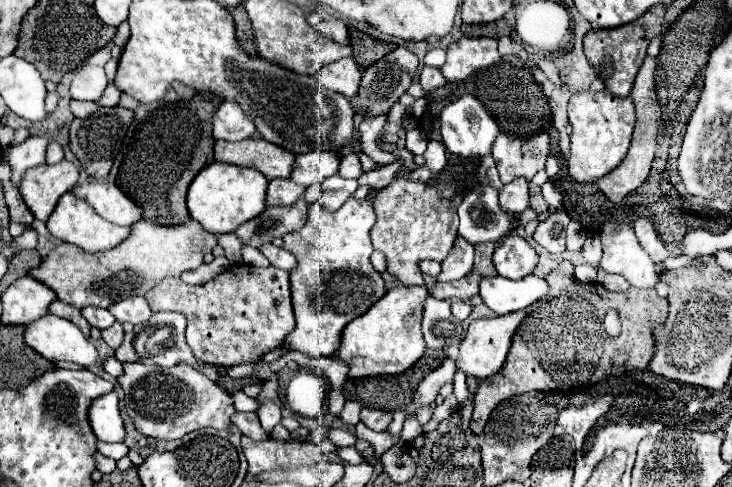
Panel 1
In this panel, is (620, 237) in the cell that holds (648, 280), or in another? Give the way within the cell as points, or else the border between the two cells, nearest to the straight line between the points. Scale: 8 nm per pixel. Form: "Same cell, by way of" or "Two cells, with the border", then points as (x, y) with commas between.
Same cell, by way of (635, 257)

